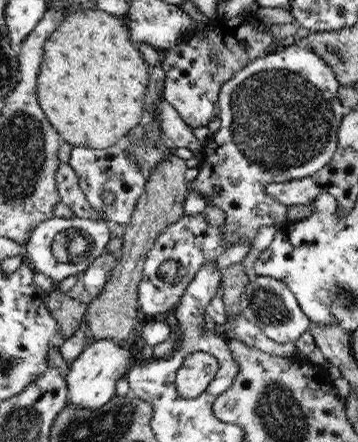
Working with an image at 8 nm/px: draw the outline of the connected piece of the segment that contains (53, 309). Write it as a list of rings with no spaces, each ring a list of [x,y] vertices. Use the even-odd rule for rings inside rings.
[[[57,289],[46,294],[46,299],[49,312],[61,325],[61,335],[65,335],[66,340],[69,339],[79,329],[79,325],[86,320],[89,305],[76,301]]]

